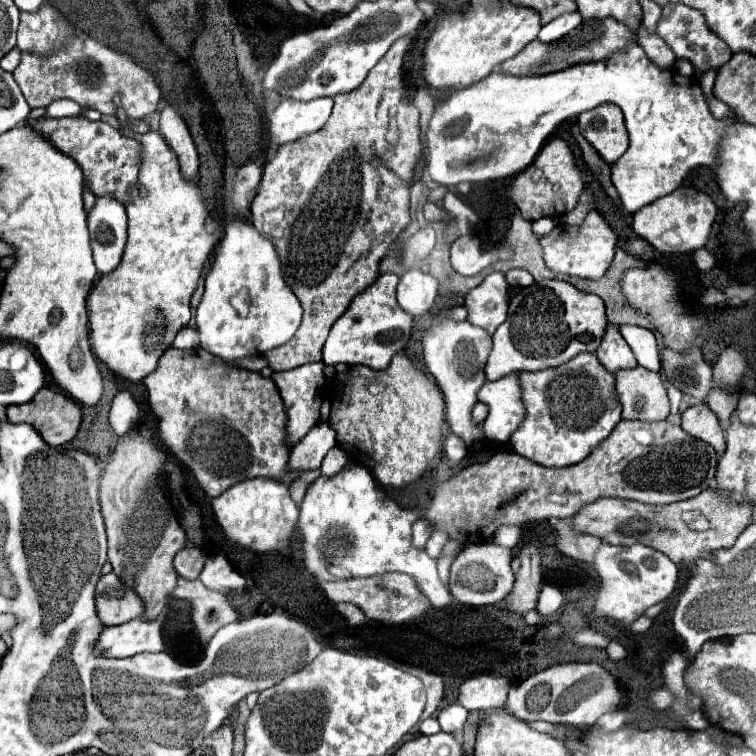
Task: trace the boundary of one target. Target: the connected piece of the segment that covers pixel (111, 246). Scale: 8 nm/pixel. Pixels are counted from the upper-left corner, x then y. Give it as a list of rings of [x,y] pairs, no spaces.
[[[97,197],[93,209],[87,213],[87,223],[91,231],[91,247],[93,247],[93,259],[95,259],[97,271],[99,275],[111,273],[119,265],[127,243],[127,213],[123,203],[111,197]]]

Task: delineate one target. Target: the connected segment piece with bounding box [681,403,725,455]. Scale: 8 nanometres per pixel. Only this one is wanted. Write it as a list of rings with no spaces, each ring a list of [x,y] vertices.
[[[697,403],[689,409],[685,409],[683,419],[681,419],[681,427],[689,435],[695,435],[697,439],[713,445],[717,449],[717,453],[723,455],[723,451],[725,451],[725,433],[719,425],[717,415],[705,403]]]

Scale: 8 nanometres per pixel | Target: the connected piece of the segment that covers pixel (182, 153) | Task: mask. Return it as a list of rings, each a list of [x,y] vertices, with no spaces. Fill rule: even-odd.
[[[165,105],[161,111],[159,129],[161,129],[161,135],[167,139],[169,147],[177,153],[183,177],[193,179],[199,171],[199,153],[181,113],[171,105]]]

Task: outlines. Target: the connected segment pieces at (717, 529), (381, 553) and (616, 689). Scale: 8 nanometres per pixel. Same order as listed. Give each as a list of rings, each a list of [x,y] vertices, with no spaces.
[[[707,489],[699,493],[693,499],[687,501],[677,501],[669,505],[643,505],[639,501],[629,501],[629,499],[597,499],[595,503],[585,503],[573,517],[571,517],[571,529],[579,535],[587,533],[593,537],[599,537],[601,541],[607,541],[609,545],[647,545],[653,547],[661,553],[665,553],[673,563],[677,565],[693,565],[699,557],[711,555],[713,551],[721,547],[731,547],[735,539],[739,537],[739,531],[743,531],[753,517],[753,509],[747,503],[735,503],[731,501],[725,493],[719,493],[717,489]]]
[[[361,465],[345,469],[329,479],[321,475],[309,485],[297,523],[303,537],[305,567],[311,575],[323,579],[369,577],[401,571],[417,579],[419,589],[433,607],[447,609],[453,603],[453,597],[439,581],[437,561],[411,543],[411,525],[415,519],[415,511],[401,509],[389,499],[373,475]]]
[[[557,663],[551,665],[509,691],[503,709],[523,721],[547,721],[565,725],[593,725],[601,715],[621,707],[621,688],[611,673],[597,663]]]

